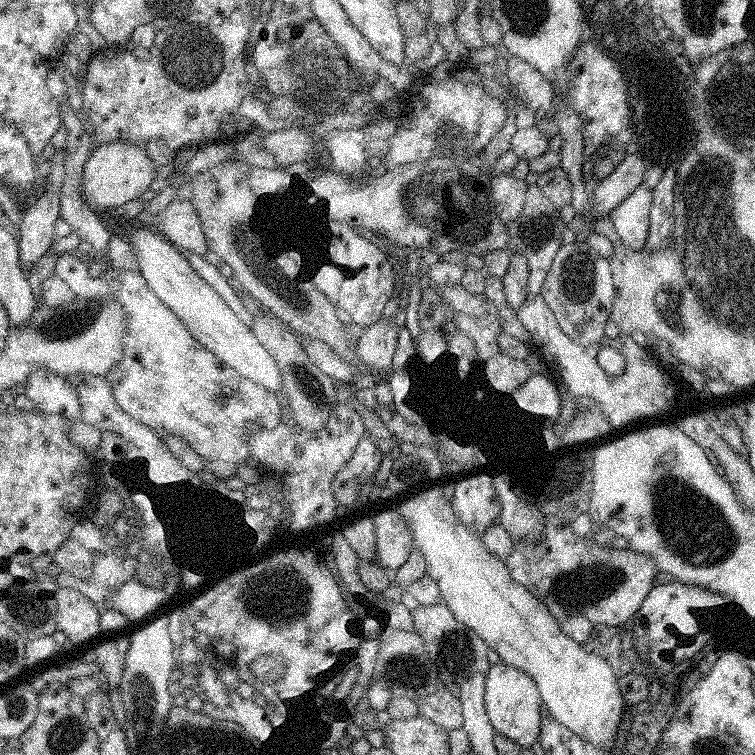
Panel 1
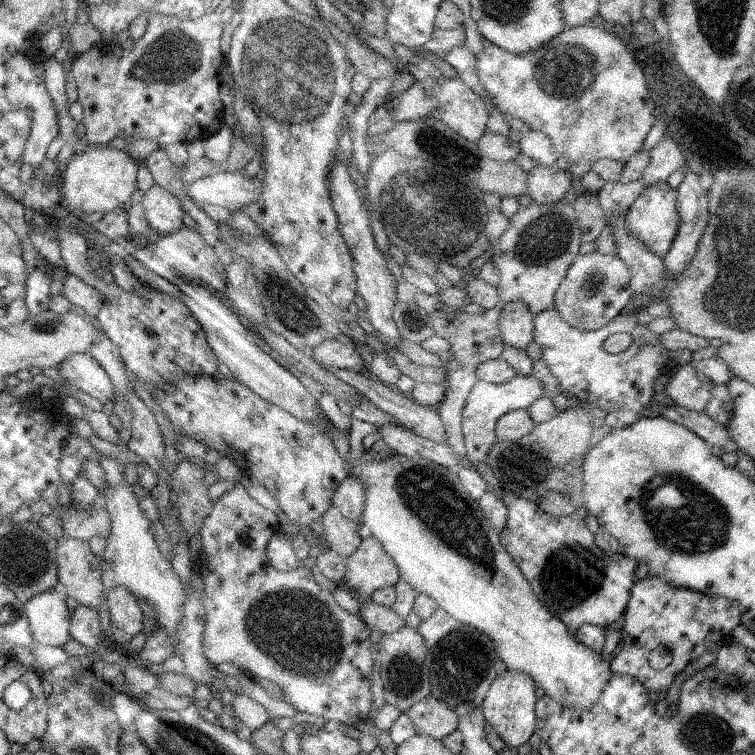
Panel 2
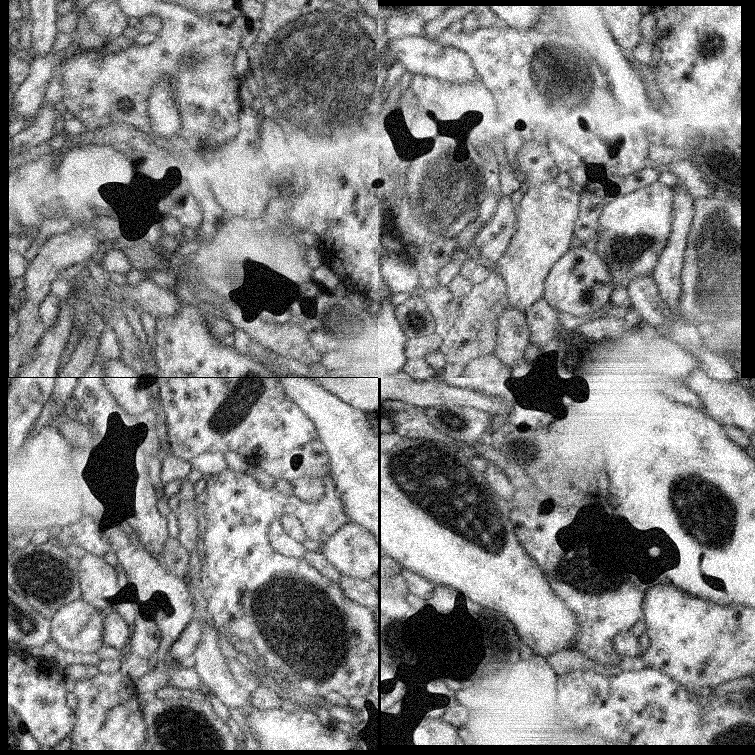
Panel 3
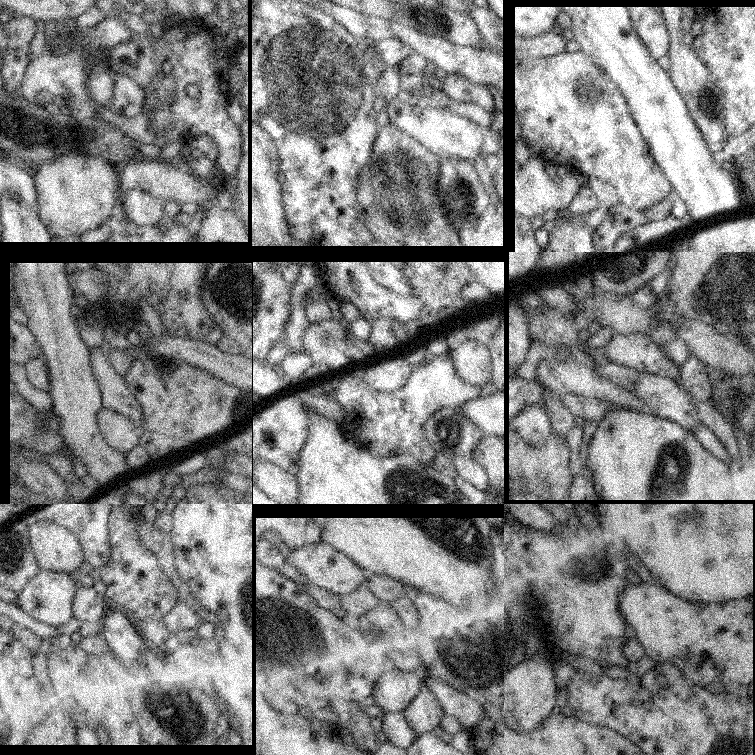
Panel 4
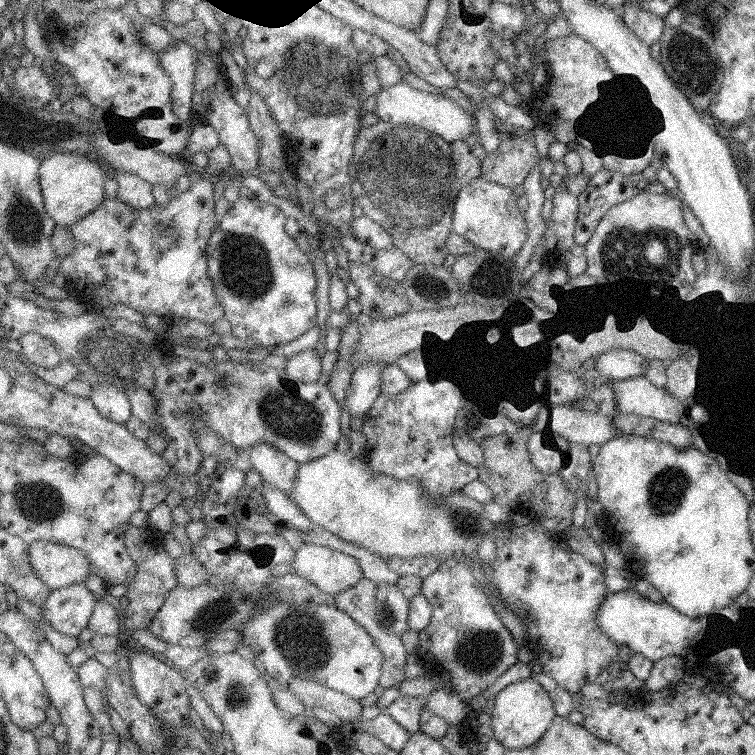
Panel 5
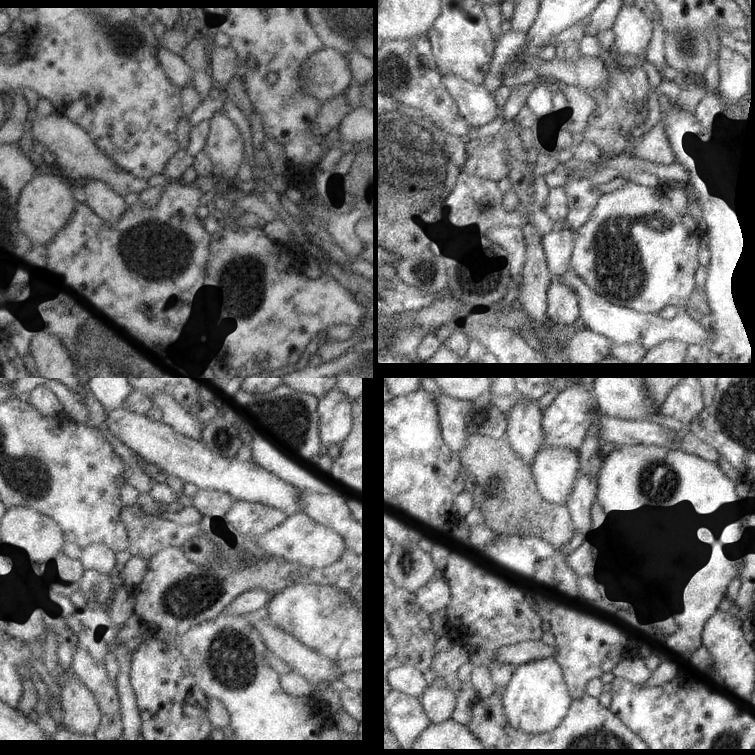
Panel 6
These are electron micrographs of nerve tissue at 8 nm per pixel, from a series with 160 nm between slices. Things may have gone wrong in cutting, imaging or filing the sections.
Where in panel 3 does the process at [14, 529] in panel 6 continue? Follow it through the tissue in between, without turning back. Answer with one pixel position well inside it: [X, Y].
[100, 583]

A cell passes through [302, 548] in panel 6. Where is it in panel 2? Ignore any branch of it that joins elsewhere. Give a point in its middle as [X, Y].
[368, 568]

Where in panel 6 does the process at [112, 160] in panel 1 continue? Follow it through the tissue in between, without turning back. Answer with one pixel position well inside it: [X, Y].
[47, 205]

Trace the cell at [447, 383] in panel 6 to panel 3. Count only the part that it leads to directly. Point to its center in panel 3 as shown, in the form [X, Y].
[486, 372]

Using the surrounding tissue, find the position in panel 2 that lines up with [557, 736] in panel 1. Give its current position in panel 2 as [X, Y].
[552, 731]

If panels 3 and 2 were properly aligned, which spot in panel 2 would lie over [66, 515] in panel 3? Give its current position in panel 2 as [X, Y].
[37, 486]

